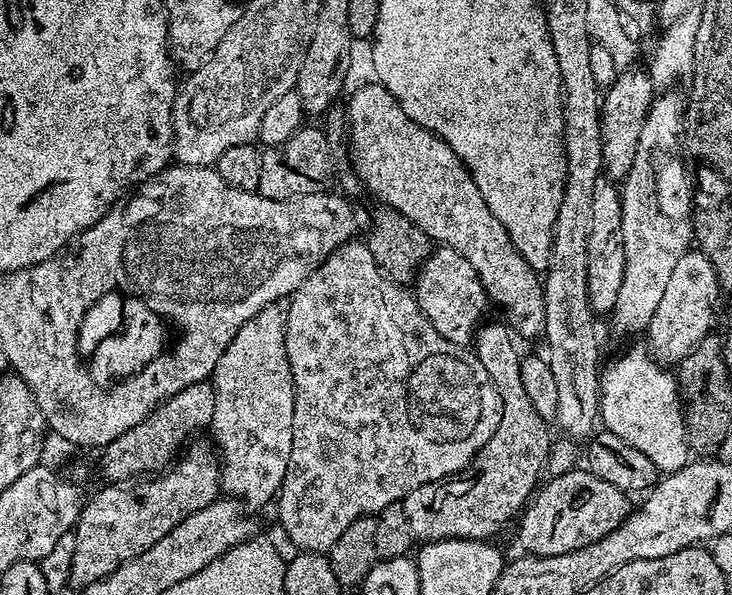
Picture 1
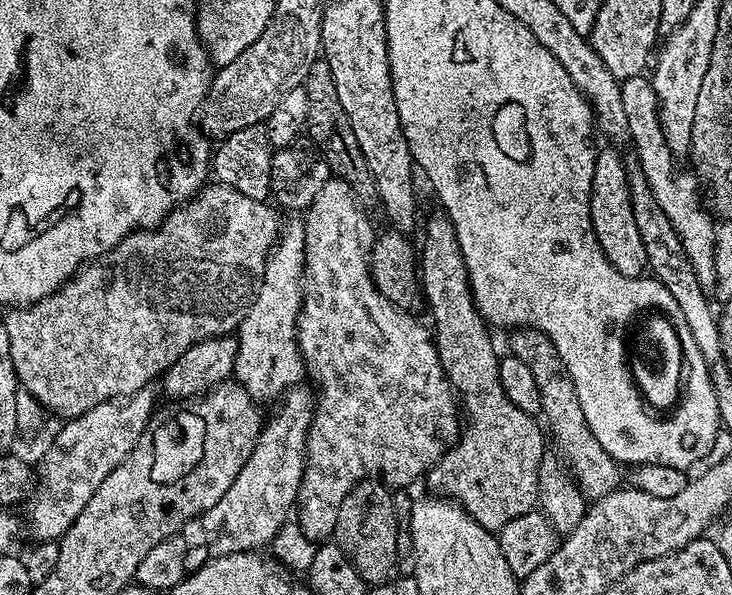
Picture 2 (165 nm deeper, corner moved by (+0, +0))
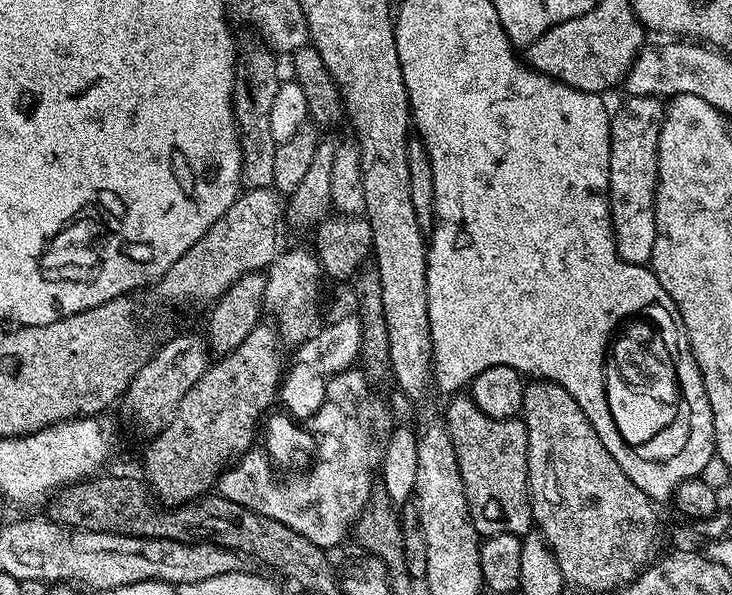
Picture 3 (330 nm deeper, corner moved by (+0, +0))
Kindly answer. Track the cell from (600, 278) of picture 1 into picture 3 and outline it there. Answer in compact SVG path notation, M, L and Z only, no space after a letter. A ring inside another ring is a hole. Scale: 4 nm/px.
M629 95L626 99L624 105L621 106L620 109L617 110L616 113L611 113L610 119L612 125L610 126L610 178L608 179L608 205L610 206L610 210L612 211L612 229L614 230L614 234L616 235L616 253L618 253L621 258L623 258L626 262L630 262L631 264L643 264L647 265L652 258L652 251L654 250L654 238L656 237L656 175L658 174L658 134L660 133L660 124L664 120L664 110L665 105L661 103L659 99L655 96L631 96Z

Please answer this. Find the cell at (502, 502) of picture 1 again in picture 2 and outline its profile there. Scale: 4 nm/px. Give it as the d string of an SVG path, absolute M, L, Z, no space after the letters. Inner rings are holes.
M436 210L424 224L418 275L423 299L426 304L428 300L436 323L436 353L466 417L459 440L427 473L426 480L437 488L437 493L459 504L478 526L496 534L506 522L514 522L514 518L522 518L522 514L537 507L538 466L546 455L546 432L537 417L518 410L502 390L502 378L498 378L500 356L492 341L493 333L476 308L454 226L443 211Z

